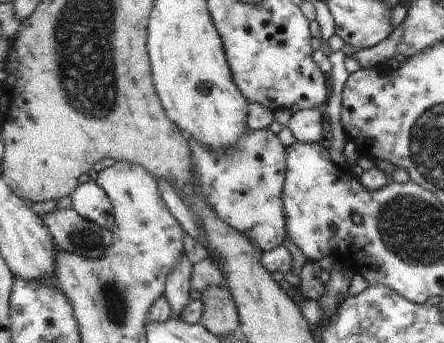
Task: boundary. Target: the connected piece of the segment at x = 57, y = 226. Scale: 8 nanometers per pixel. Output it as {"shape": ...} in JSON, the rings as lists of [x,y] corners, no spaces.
{"shape":[[[73,209],[54,210],[39,216],[51,233],[54,246],[86,259],[100,259],[113,244],[114,236],[91,221],[81,218]]]}

